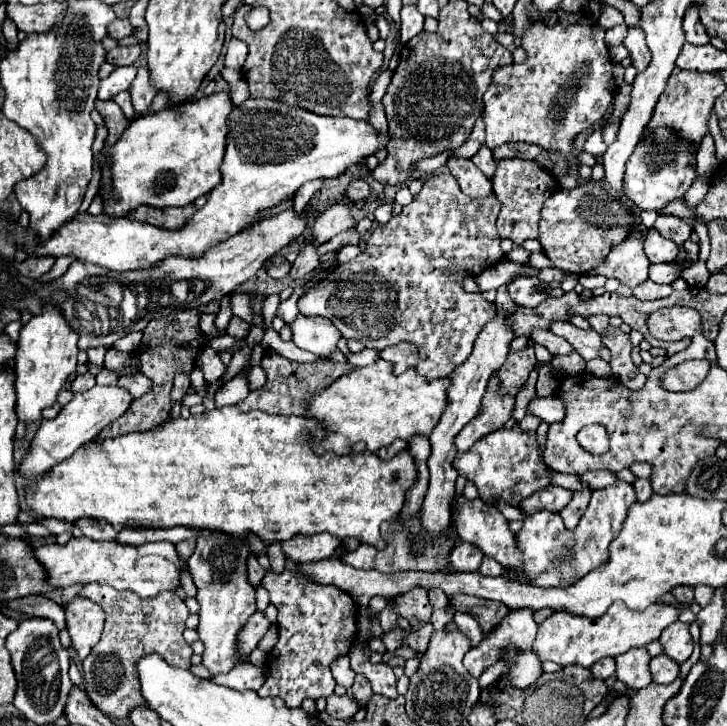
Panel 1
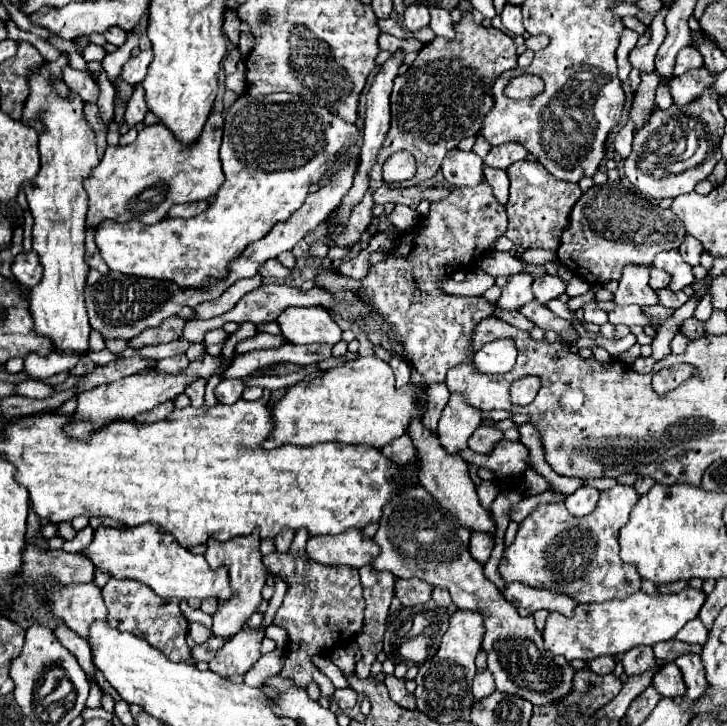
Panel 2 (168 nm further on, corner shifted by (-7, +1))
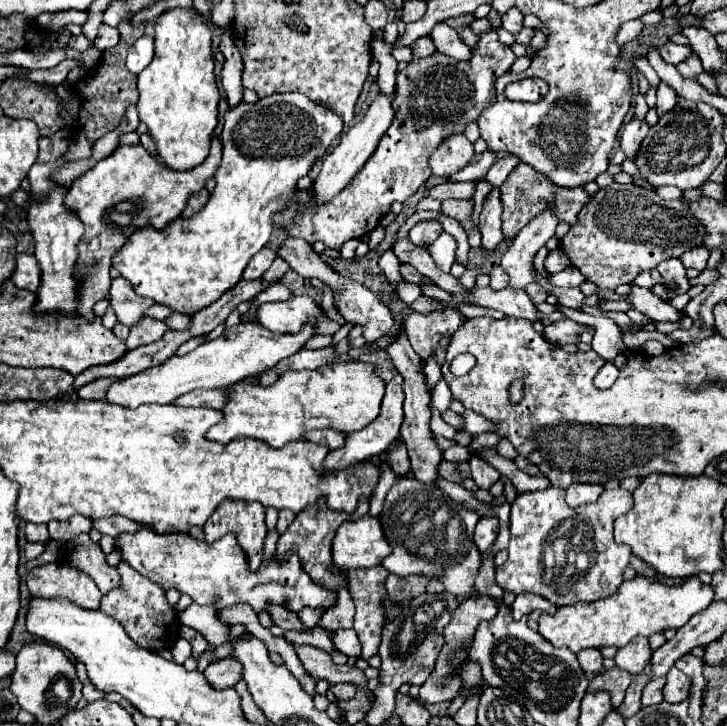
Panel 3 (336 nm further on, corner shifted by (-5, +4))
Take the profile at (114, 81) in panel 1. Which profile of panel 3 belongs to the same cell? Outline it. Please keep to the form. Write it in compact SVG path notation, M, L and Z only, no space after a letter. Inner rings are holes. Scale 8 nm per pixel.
M140 37L128 51L126 67L130 73L138 75L154 57L154 39L152 37Z

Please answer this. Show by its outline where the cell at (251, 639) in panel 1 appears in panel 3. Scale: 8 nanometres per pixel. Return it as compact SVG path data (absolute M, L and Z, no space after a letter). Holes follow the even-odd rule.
M224 657L218 661L212 661L204 675L208 677L208 681L212 681L212 685L216 685L218 689L226 689L226 687L234 687L240 679L242 679L242 665L236 657Z

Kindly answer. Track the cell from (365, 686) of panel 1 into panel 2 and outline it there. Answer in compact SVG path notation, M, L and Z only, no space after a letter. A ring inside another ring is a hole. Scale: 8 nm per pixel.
M364 566L360 570L360 580L364 588L366 612L362 632L356 636L356 644L360 646L362 660L356 662L356 672L360 678L370 676L370 666L382 650L382 636L386 630L388 608L394 596L394 576L390 572L378 572L372 566Z

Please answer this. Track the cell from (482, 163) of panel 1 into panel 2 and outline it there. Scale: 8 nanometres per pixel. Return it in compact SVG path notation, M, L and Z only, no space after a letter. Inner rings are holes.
M486 166L486 168L484 168L484 176L486 176L488 184L492 186L496 200L498 200L500 204L506 204L506 200L508 200L508 186L510 186L506 172Z

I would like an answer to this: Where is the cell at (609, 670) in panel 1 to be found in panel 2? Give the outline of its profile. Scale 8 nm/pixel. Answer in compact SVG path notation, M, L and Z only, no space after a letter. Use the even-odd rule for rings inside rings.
M600 656L598 660L590 660L588 666L592 672L598 672L600 676L604 676L604 674L610 674L614 670L614 658L612 656Z

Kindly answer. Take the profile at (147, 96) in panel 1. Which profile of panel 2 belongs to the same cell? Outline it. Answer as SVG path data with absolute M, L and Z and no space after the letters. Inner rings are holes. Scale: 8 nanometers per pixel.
M138 84L134 88L134 94L128 100L128 108L126 108L126 124L128 124L128 128L134 128L136 124L140 124L144 120L146 112L148 112L148 106L144 102L144 88Z

